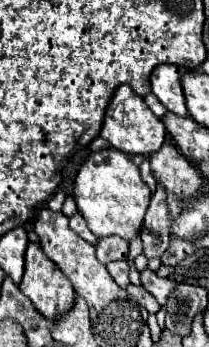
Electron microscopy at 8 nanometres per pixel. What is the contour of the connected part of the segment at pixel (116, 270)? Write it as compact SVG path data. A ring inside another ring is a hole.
M126 260L124 262L112 262L106 268L108 268L108 272L112 274L112 278L116 280L118 286L126 288L130 284L130 280L128 280L128 262Z

